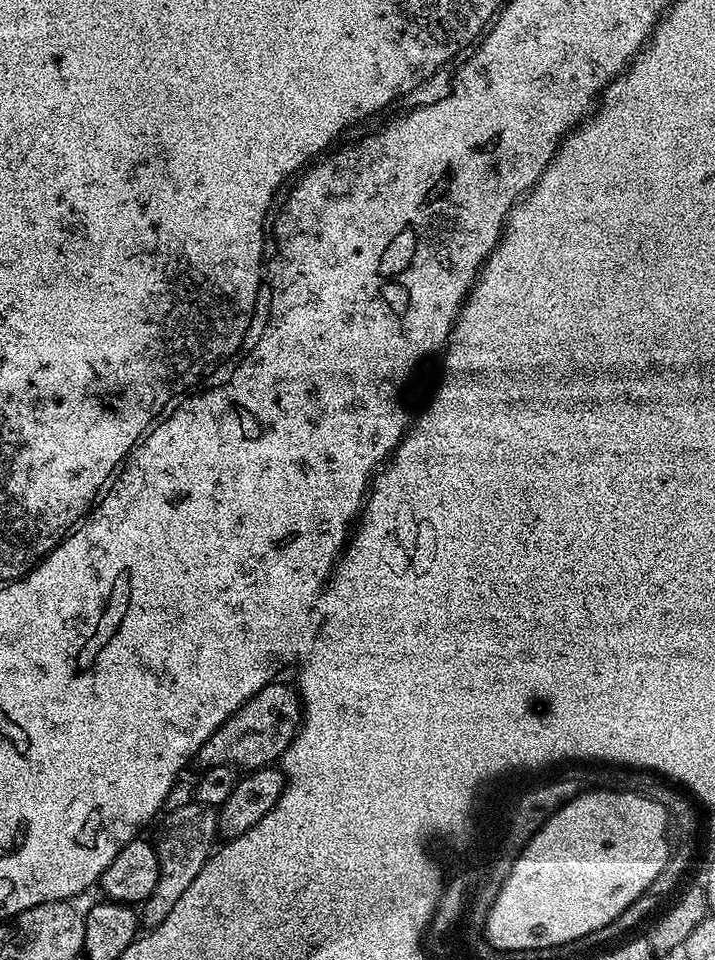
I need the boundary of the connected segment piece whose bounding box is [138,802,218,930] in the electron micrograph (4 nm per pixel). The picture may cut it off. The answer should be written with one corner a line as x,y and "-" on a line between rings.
195,802
182,806
182,810
177,812
167,813
168,821
154,835
154,847
160,863
158,886
154,886
154,894
150,894
150,898
144,901
138,912
139,923
145,929
157,928
162,918
166,918
170,910
174,910
178,898
182,898
182,893
189,888
190,882
198,878
198,870
202,870
202,866
208,861
218,840
216,813
217,809

